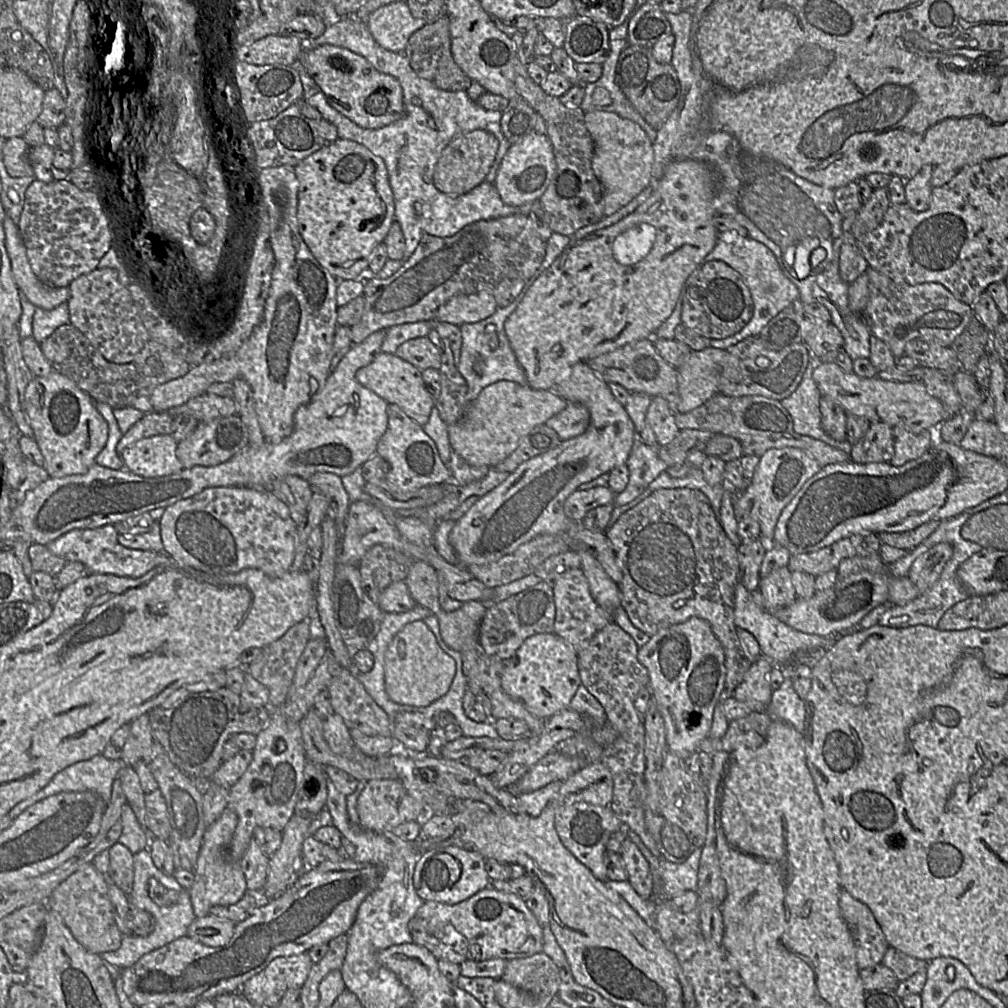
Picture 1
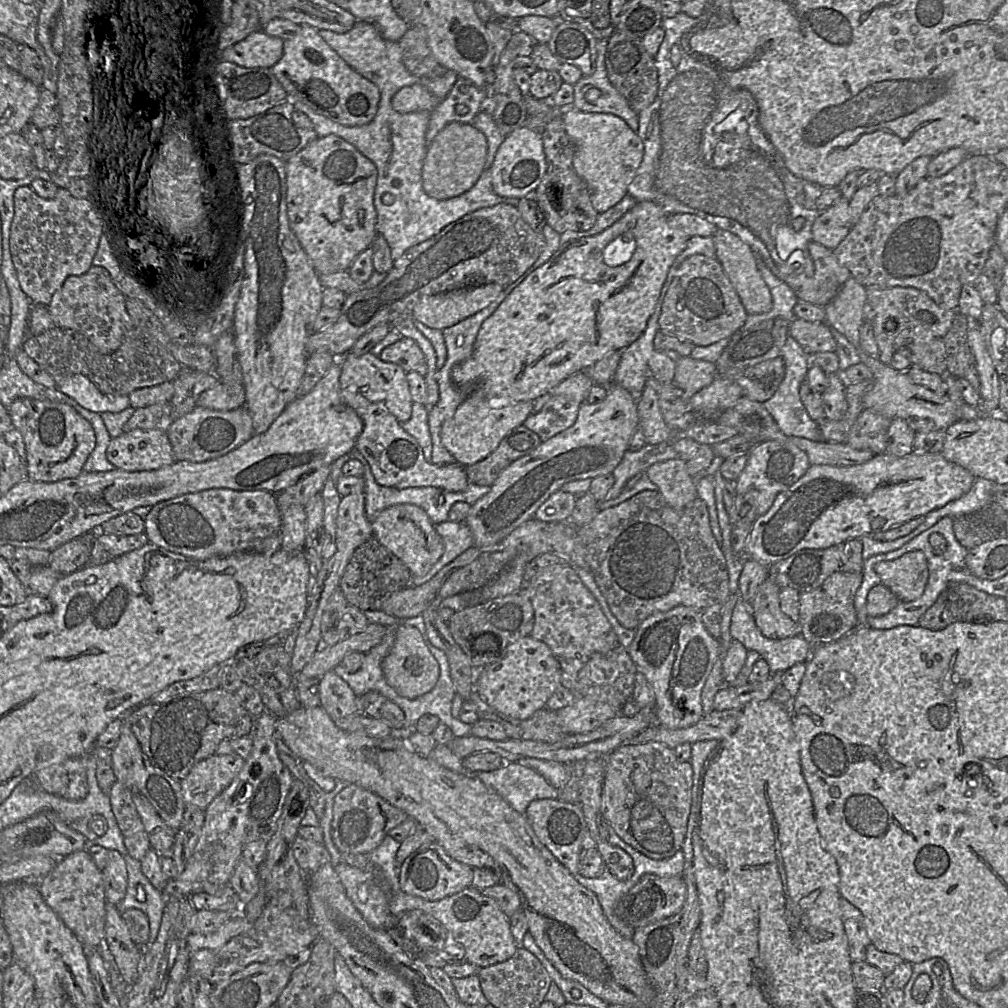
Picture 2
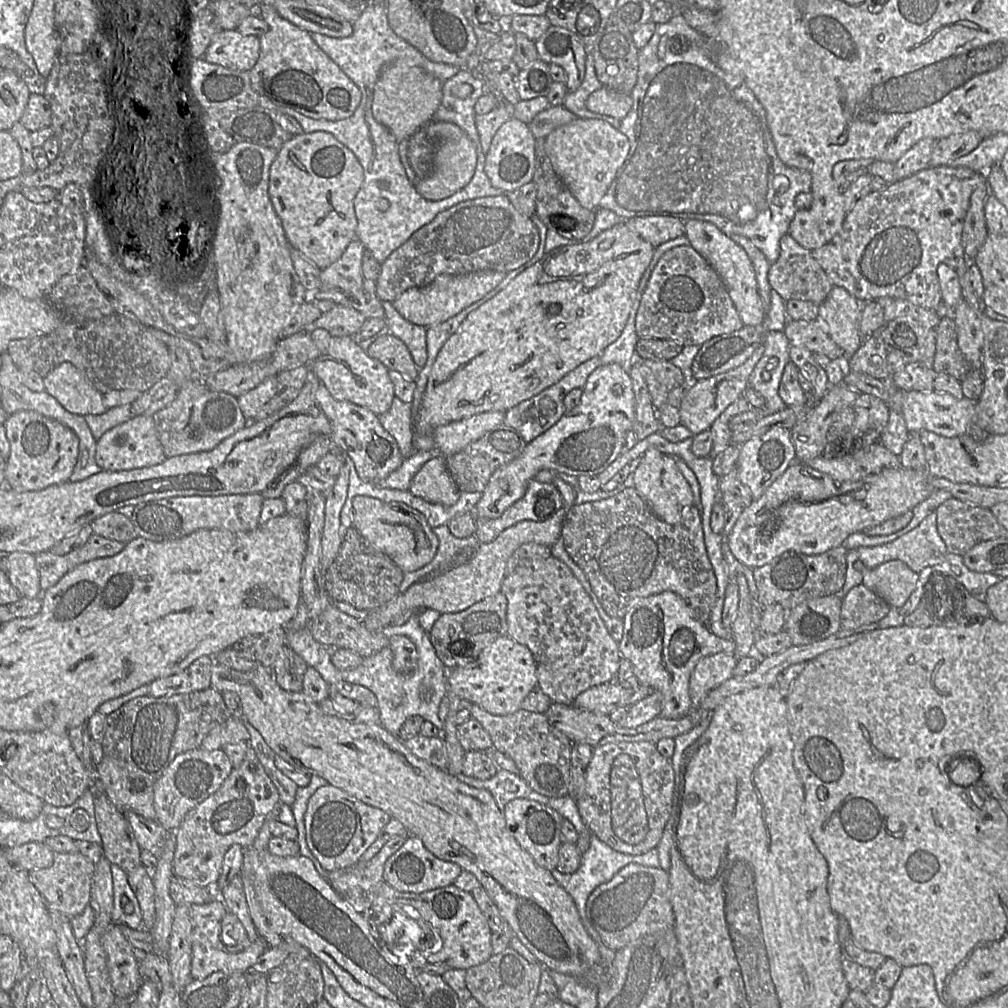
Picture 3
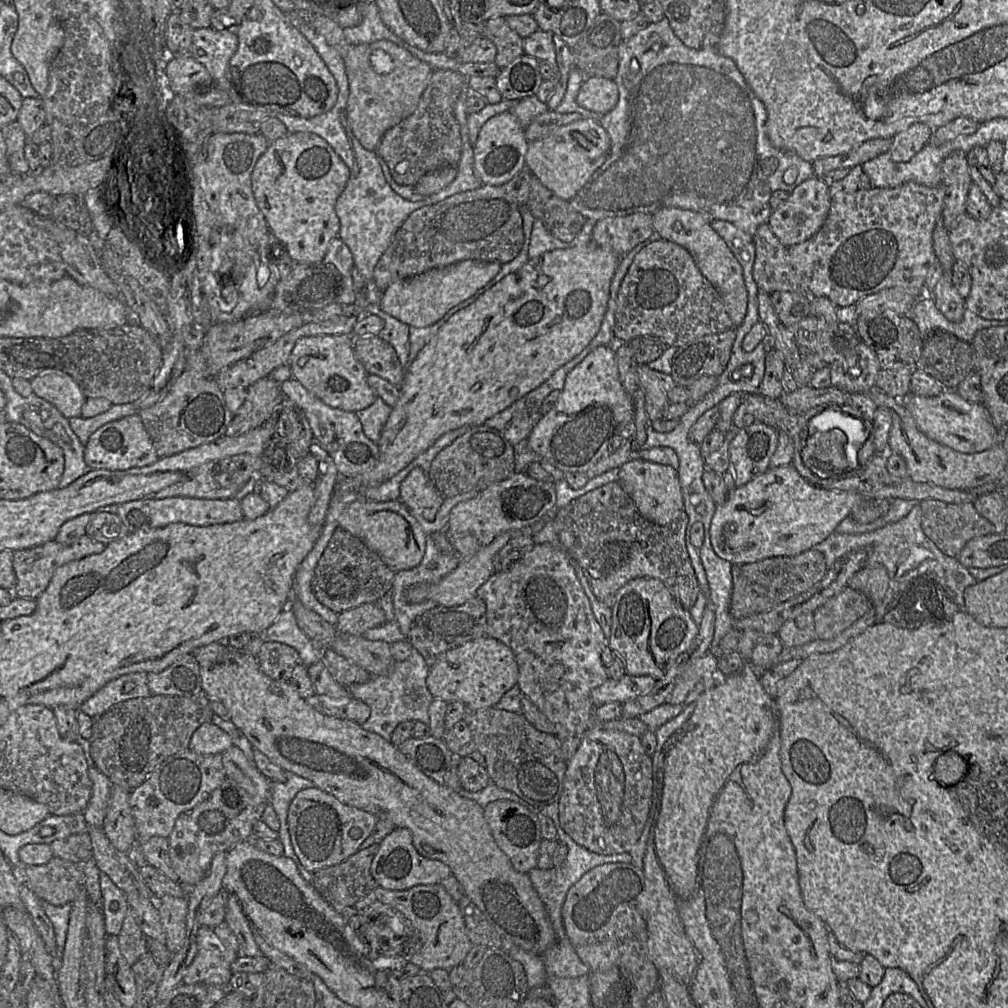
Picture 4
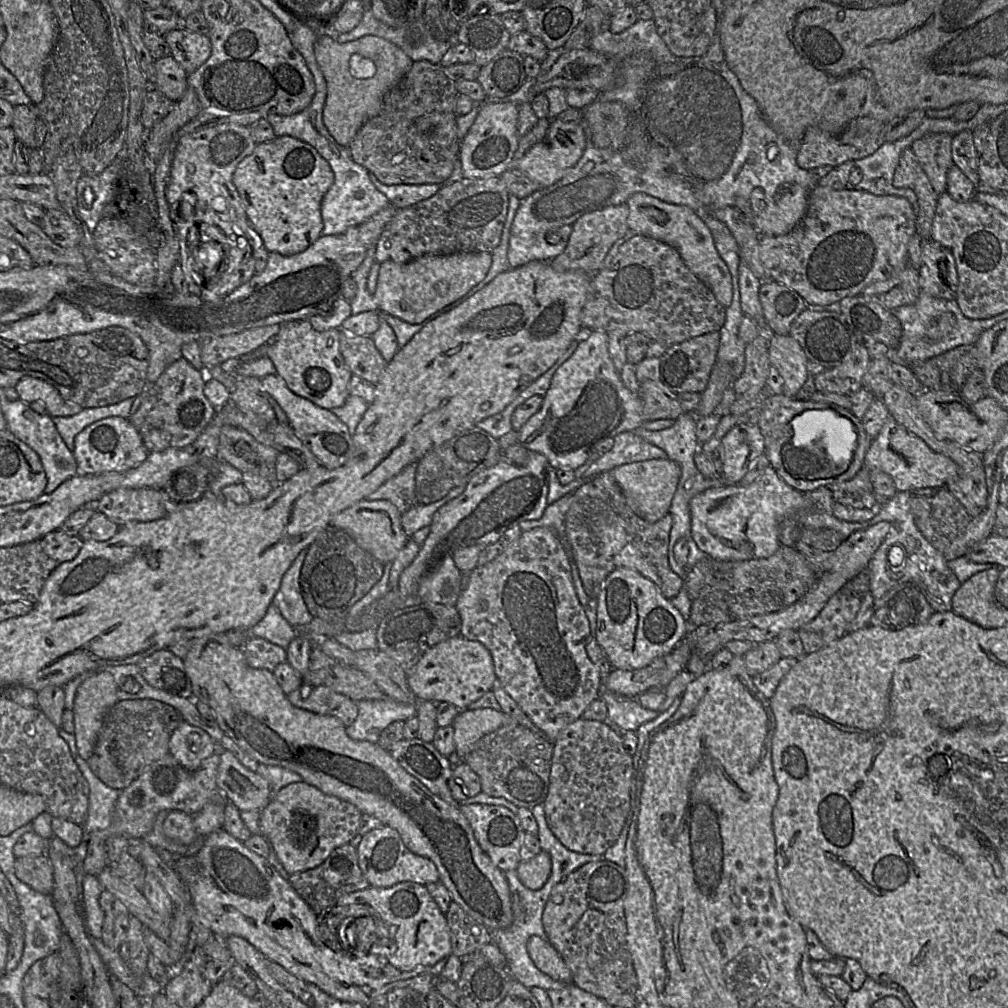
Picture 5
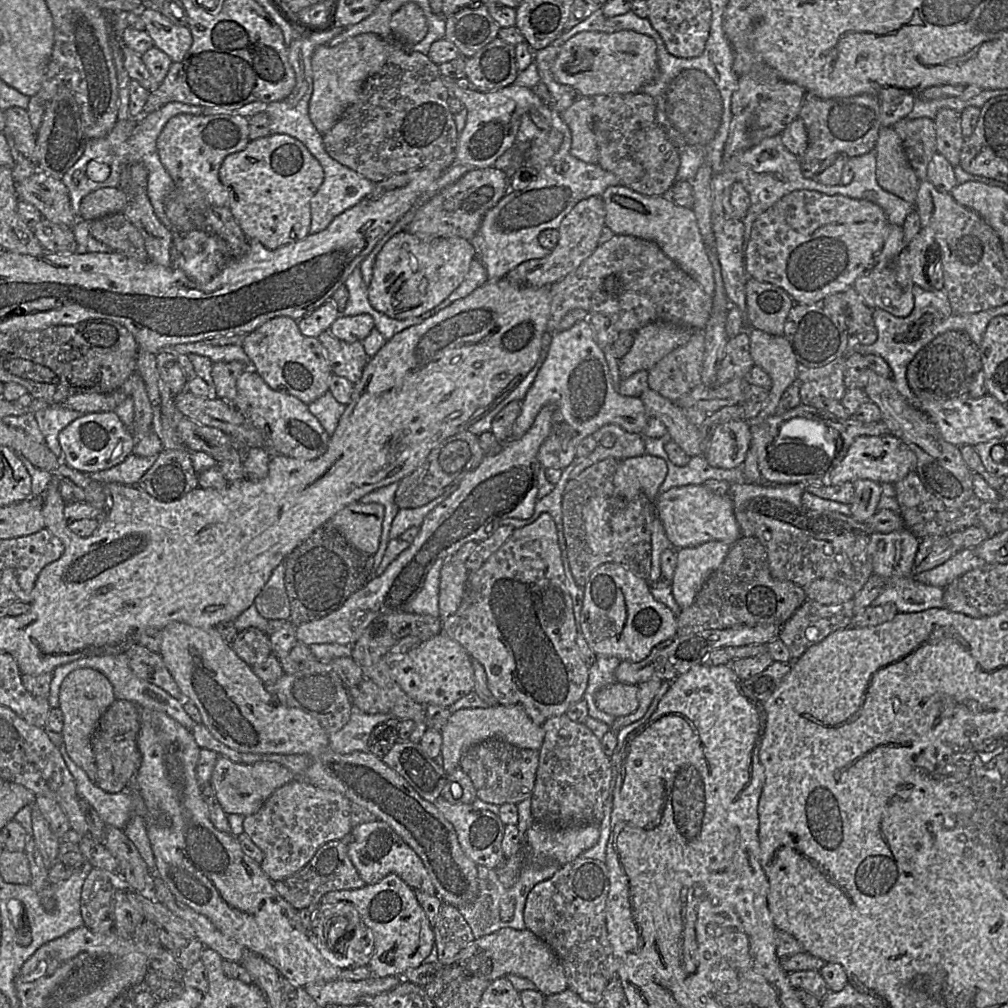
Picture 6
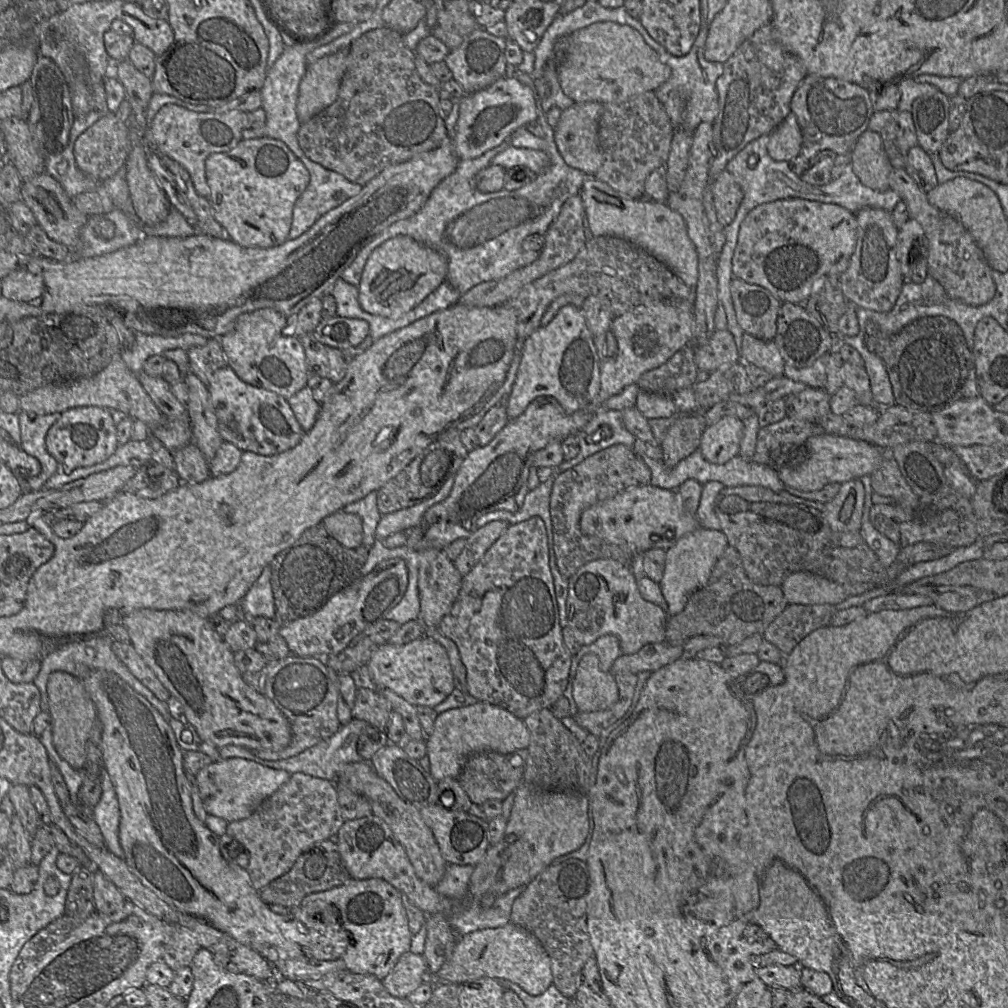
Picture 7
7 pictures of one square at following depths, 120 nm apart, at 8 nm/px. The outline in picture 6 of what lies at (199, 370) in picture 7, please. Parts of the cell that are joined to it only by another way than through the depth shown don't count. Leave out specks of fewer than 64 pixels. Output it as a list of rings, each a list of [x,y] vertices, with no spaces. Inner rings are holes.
[[[238,361],[213,363],[211,388],[214,397],[233,402],[237,395],[237,379],[246,368]]]

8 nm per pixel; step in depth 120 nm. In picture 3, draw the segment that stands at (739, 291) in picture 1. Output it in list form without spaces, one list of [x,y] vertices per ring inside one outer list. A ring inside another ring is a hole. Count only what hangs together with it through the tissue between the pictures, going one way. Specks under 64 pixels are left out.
[[[690,245],[671,248],[661,256],[640,293],[635,313],[635,331],[639,339],[672,340],[683,346],[700,346],[713,337],[737,331],[743,326],[720,276]]]

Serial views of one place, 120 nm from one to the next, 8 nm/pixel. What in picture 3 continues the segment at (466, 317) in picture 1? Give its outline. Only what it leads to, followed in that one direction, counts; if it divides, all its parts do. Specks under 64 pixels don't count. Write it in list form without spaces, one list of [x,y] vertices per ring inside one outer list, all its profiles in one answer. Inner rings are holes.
[[[484,270],[458,275],[439,275],[430,284],[404,291],[392,302],[392,306],[407,321],[429,327],[445,322],[462,310],[485,297],[505,278],[505,273],[496,270]]]

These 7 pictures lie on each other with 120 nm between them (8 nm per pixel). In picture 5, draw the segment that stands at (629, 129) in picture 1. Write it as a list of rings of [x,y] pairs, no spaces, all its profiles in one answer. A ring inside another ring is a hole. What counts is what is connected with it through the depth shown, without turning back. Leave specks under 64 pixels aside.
[[[551,119],[545,137],[532,146],[516,167],[538,184],[539,188],[553,185],[572,168],[582,157],[587,145],[587,135],[582,121],[564,122]]]

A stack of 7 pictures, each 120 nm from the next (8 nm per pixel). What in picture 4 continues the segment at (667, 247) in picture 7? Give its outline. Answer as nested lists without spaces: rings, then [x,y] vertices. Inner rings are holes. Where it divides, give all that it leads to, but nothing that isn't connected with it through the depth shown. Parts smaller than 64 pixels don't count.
[[[668,206],[661,207],[652,216],[655,235],[674,242],[690,252],[702,275],[720,294],[734,327],[739,326],[745,318],[748,305],[743,268],[710,222],[697,212]]]

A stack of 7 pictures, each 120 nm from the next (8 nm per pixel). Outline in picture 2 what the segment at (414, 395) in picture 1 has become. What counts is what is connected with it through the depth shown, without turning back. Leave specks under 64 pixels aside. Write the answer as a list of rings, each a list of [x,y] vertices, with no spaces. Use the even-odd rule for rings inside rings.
[[[371,352],[362,355],[347,353],[340,358],[341,374],[340,387],[361,394],[374,403],[382,403],[400,422],[406,422],[412,413],[412,397],[407,381],[407,372],[399,365],[385,362]]]

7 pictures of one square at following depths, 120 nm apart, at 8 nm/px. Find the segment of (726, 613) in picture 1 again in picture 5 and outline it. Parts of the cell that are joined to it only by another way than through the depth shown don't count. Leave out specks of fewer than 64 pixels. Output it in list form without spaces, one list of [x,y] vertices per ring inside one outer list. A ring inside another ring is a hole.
[[[604,472],[578,487],[566,514],[565,529],[571,544],[586,594],[597,599],[607,576],[616,569],[626,568],[639,572],[657,585],[667,599],[674,598],[684,588],[684,578],[675,573],[669,564],[669,536],[672,517],[668,514],[657,522],[648,522],[629,507],[611,472]]]

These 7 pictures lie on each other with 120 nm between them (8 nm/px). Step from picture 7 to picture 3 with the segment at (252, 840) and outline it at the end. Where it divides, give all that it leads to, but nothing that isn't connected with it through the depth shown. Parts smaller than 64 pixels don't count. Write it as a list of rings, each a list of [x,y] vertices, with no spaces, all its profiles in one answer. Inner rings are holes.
[[[331,785],[319,787],[309,798],[304,814],[305,842],[326,871],[353,866],[377,839],[392,817]]]

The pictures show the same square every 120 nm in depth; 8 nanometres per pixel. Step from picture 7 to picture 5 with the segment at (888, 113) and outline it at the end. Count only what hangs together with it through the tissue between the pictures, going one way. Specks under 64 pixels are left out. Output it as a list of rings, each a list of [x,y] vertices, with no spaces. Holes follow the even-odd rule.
[[[929,133],[910,147],[936,193],[946,193],[947,172],[954,165],[951,154],[952,135]]]

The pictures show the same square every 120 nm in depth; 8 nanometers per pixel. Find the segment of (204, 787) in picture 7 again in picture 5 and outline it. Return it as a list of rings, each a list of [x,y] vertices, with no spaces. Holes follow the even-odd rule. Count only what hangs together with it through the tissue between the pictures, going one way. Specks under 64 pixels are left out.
[[[220,750],[217,788],[239,811],[261,811],[271,800],[268,781],[246,768],[230,751]]]

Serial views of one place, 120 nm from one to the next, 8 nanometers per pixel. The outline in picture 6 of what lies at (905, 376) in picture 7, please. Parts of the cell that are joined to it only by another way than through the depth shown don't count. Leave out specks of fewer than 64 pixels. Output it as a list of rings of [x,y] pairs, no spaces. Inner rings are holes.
[[[949,330],[936,336],[923,347],[907,366],[908,385],[919,400],[946,400],[968,397],[969,384],[982,370],[979,347],[962,330]]]

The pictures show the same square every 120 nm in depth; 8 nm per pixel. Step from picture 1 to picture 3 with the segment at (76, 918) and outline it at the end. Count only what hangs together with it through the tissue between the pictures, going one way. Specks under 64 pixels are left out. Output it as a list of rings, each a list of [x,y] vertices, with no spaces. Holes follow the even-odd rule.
[[[77,851],[55,854],[54,862],[50,867],[32,870],[28,872],[28,876],[42,895],[48,908],[60,911],[67,917],[75,917],[90,906],[94,870],[94,863]]]

